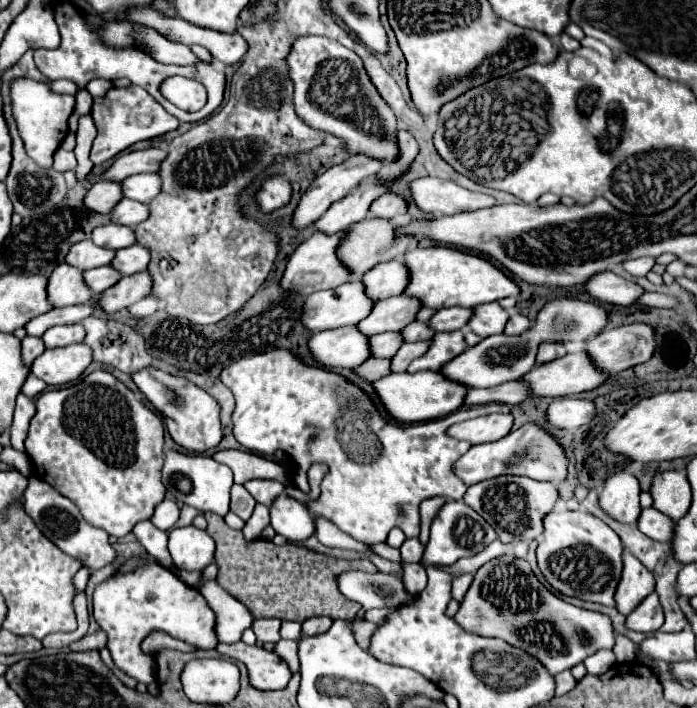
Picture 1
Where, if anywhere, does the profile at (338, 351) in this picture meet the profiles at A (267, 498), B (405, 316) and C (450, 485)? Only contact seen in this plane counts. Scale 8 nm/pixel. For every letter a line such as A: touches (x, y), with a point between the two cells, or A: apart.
A: apart
B: touches (363, 331)
C: touches (322, 366)

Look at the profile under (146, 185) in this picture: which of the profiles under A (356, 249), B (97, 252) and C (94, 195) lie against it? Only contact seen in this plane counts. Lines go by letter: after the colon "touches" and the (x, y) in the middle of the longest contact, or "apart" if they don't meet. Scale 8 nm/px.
A: apart
B: apart
C: touches (122, 190)

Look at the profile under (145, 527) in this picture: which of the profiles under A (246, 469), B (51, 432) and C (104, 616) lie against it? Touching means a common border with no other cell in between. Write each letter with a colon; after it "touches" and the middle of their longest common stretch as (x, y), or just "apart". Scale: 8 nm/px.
A: apart
B: touches (139, 522)
C: touches (164, 566)

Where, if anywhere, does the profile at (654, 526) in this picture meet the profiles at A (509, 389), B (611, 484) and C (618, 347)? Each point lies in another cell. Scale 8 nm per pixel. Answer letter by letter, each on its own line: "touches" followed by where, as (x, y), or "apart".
A: apart
B: touches (639, 516)
C: apart

